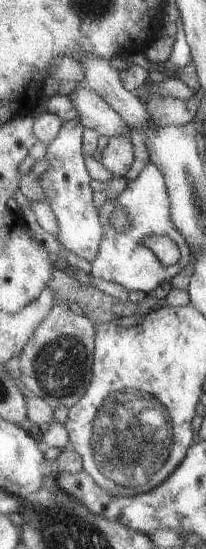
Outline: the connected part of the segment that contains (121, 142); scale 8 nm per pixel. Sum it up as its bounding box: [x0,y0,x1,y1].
[101,135,133,177]

